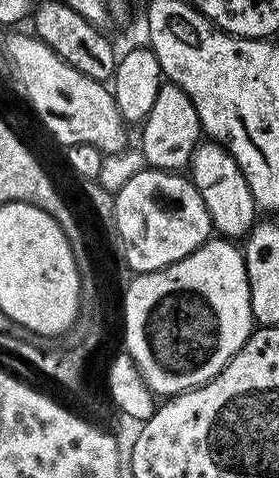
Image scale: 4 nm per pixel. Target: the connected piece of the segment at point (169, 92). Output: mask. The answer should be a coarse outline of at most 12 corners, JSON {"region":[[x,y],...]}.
{"region":[[169,80],[139,129],[153,169],[187,170],[202,141],[190,95]]}

